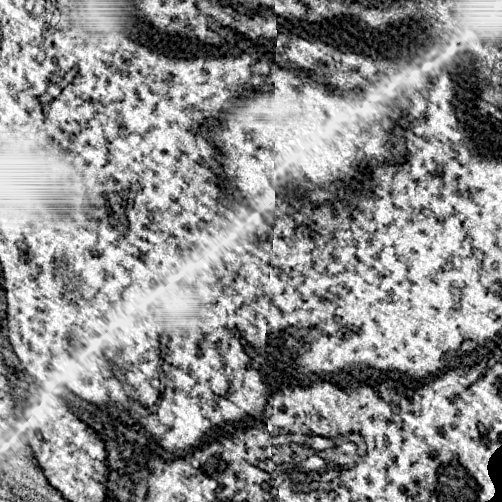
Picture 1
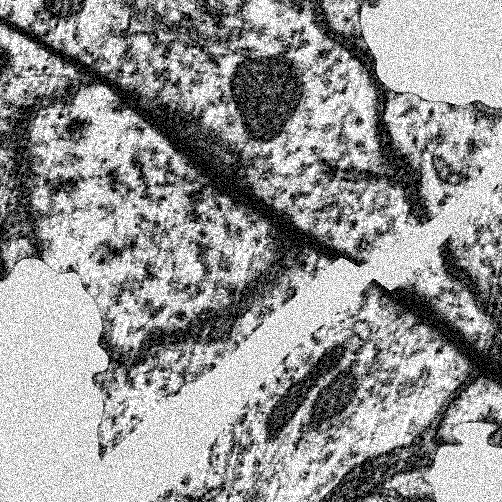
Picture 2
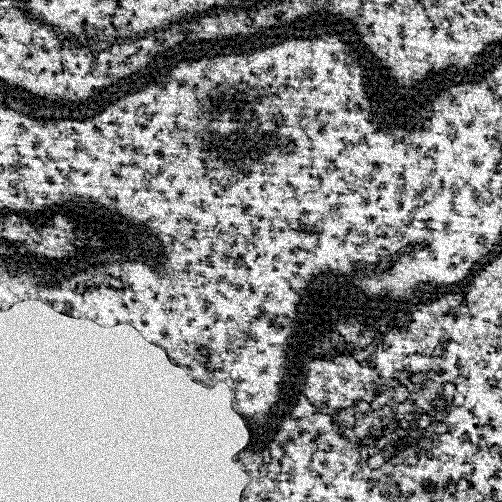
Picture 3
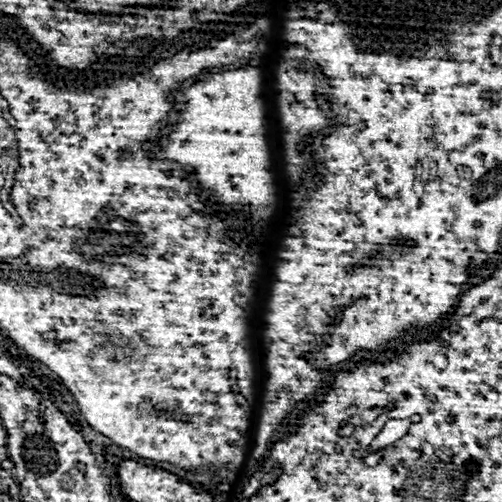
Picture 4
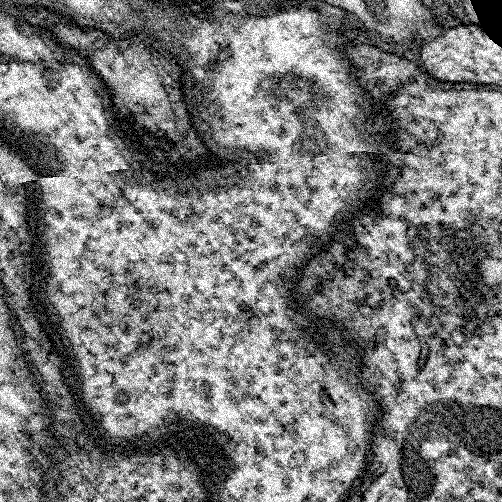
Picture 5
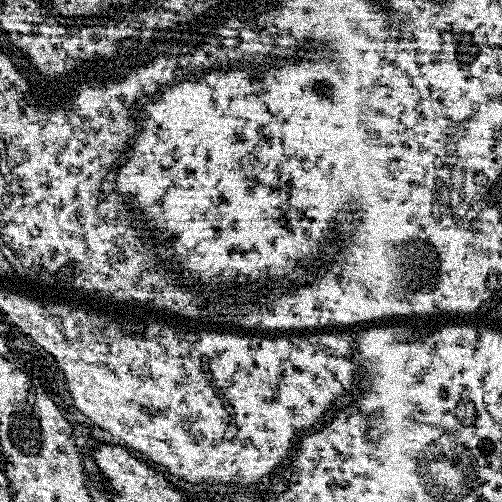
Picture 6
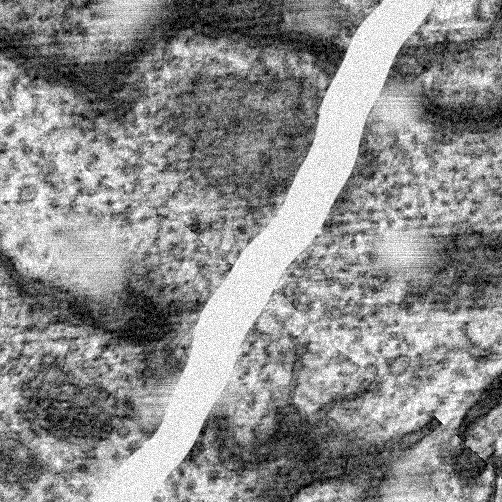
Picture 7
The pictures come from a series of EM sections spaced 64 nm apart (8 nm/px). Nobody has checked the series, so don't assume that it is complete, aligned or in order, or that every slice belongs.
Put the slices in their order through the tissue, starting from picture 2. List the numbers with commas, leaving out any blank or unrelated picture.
2, 6, 4, 1, 7, 3, 5

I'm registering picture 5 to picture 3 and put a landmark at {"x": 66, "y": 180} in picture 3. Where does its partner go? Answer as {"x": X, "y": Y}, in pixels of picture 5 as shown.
{"x": 101, "y": 136}

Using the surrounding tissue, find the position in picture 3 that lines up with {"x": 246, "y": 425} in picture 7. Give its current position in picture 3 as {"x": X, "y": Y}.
{"x": 258, "y": 426}

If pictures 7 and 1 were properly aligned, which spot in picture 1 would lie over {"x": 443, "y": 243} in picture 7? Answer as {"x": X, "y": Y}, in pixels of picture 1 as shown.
{"x": 115, "y": 169}

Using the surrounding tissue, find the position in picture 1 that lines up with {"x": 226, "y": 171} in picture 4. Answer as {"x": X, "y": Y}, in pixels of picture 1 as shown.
{"x": 234, "y": 171}

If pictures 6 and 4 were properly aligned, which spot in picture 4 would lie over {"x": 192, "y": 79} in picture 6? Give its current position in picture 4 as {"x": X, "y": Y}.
{"x": 220, "y": 64}

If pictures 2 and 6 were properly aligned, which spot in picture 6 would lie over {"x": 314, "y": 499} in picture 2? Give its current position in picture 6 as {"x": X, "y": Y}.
{"x": 20, "y": 319}

